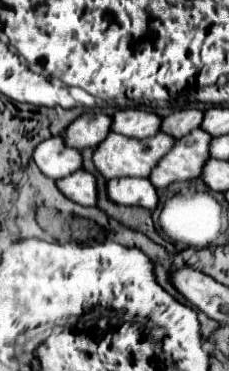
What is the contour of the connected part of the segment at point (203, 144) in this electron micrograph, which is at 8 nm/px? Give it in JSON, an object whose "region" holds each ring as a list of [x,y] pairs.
{"region":[[[195,129],[193,133],[177,139],[175,147],[161,159],[161,163],[149,175],[157,189],[169,187],[175,181],[189,181],[201,175],[205,161],[209,161],[209,133]]]}

